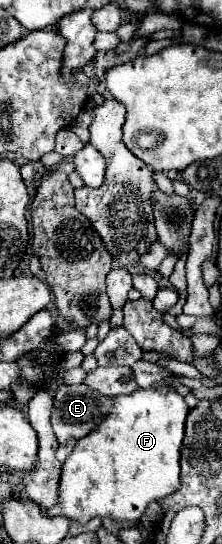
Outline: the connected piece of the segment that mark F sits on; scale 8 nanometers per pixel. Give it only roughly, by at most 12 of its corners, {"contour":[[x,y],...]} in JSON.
{"contour":[[173,387],[113,397],[63,463],[79,523],[139,521],[175,493],[189,407]]}

